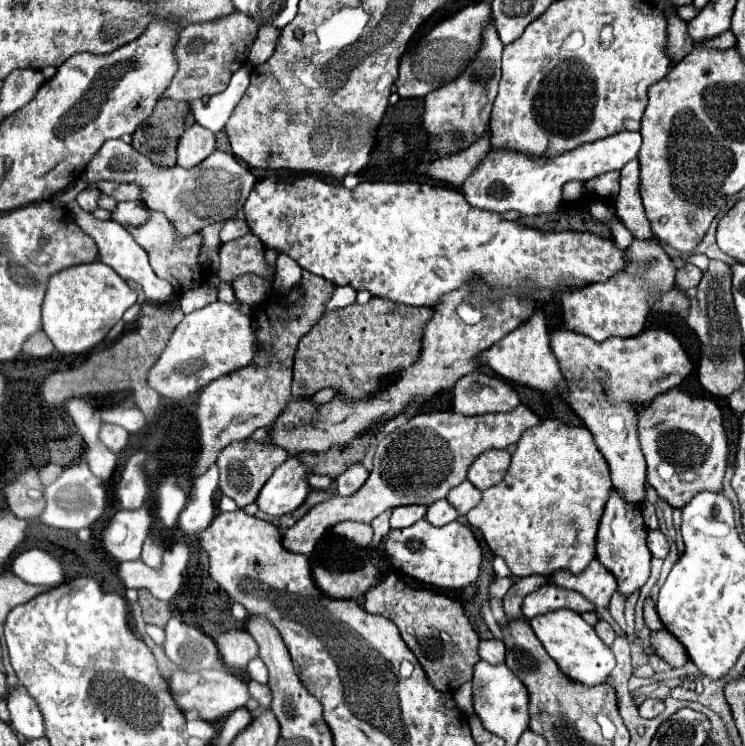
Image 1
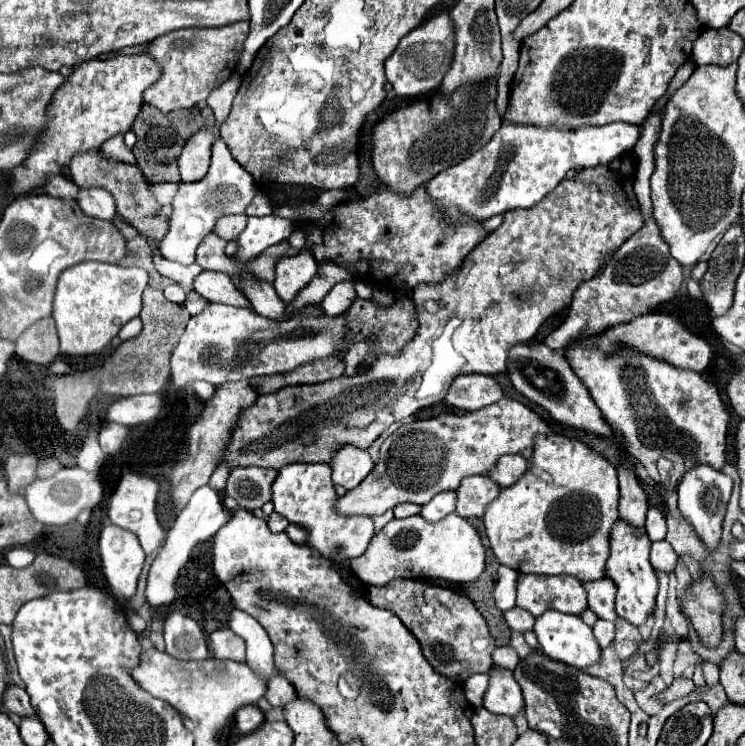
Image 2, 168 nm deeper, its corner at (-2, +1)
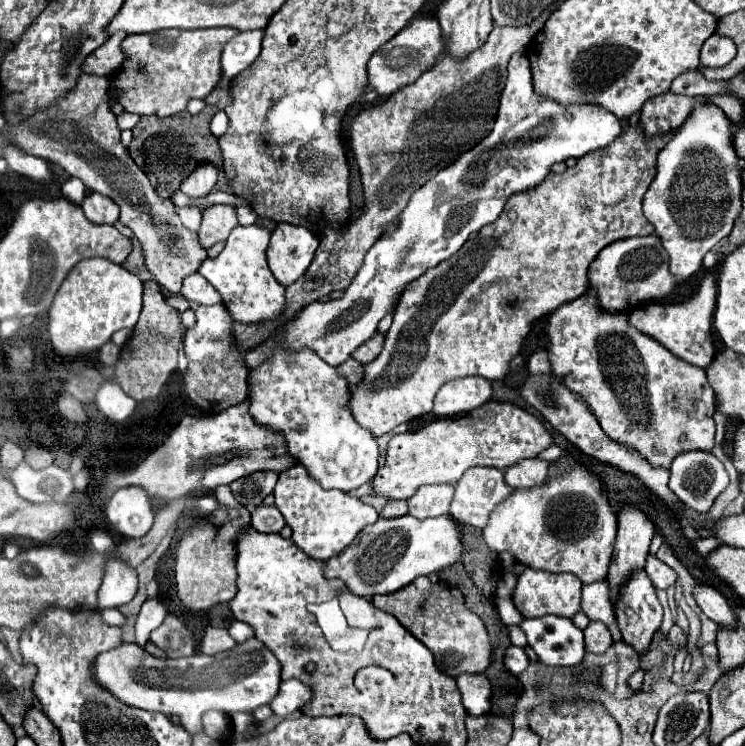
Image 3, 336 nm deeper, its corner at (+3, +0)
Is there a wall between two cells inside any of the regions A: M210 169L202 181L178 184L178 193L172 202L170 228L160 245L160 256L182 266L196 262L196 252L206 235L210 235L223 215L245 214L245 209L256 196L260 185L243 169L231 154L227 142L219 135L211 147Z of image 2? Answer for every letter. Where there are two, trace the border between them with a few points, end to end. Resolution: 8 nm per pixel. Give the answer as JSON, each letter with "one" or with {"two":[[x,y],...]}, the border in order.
{"A":"one"}

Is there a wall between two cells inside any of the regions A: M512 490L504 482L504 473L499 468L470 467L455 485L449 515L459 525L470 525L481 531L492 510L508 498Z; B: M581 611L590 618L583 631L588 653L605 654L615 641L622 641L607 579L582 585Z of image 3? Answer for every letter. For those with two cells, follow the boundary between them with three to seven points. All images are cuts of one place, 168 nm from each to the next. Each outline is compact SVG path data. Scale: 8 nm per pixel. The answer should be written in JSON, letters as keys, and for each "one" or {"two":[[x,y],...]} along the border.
{"A":"one","B":{"two":[[590,621],[600,621],[615,640]]}}

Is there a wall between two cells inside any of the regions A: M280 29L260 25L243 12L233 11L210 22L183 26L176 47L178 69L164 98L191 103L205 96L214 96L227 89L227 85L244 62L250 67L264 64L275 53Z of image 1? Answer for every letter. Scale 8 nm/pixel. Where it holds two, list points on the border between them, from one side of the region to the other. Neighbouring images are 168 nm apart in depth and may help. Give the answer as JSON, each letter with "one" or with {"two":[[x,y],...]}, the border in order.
{"A":{"two":[[260,25],[256,38],[252,42],[246,57],[247,61]]}}

